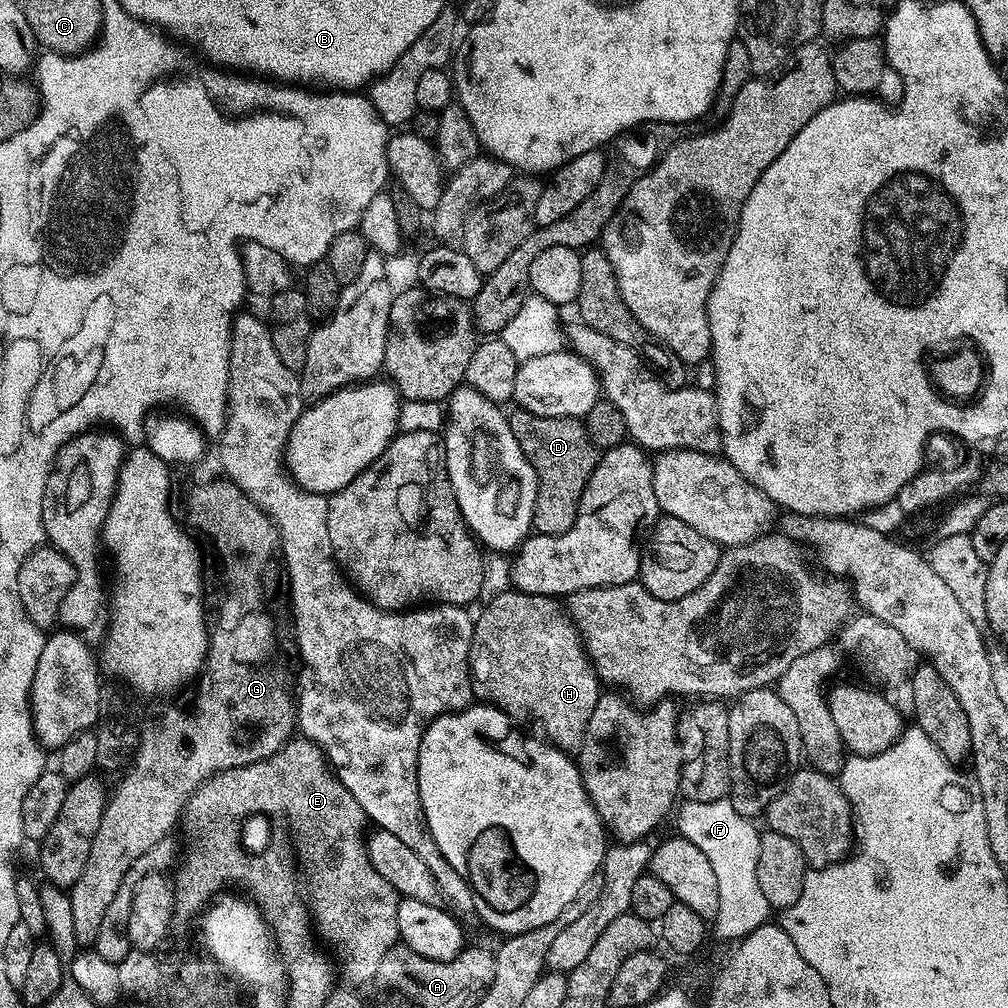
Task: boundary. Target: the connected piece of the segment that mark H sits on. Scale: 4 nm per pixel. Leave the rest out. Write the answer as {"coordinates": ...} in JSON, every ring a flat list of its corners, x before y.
{"coordinates":[[507,591,498,593,481,610,480,617,475,617,472,626,468,671,472,674,473,697,502,709,513,721,533,720,561,752,575,753,584,737,586,722,590,722,590,714,594,714,594,706,598,706,598,698,602,695,602,681,584,648,584,637,559,599]]}

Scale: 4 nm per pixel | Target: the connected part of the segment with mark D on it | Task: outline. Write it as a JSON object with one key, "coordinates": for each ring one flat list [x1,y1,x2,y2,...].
{"coordinates":[[521,408,514,410,507,415,512,436,537,478,532,528,541,536,561,536,574,526,581,495,600,457,599,449,590,442,583,421,577,417,546,418]]}

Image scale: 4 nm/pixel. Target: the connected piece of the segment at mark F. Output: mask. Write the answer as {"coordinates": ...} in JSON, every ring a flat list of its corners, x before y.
{"coordinates":[[728,798,718,802,689,800,681,803,679,808,680,817,676,820,680,827,679,835,706,854,718,878,718,914,714,917,716,932,724,940,739,942,770,920,770,909,757,877,761,829,756,829,749,817,738,814]]}

